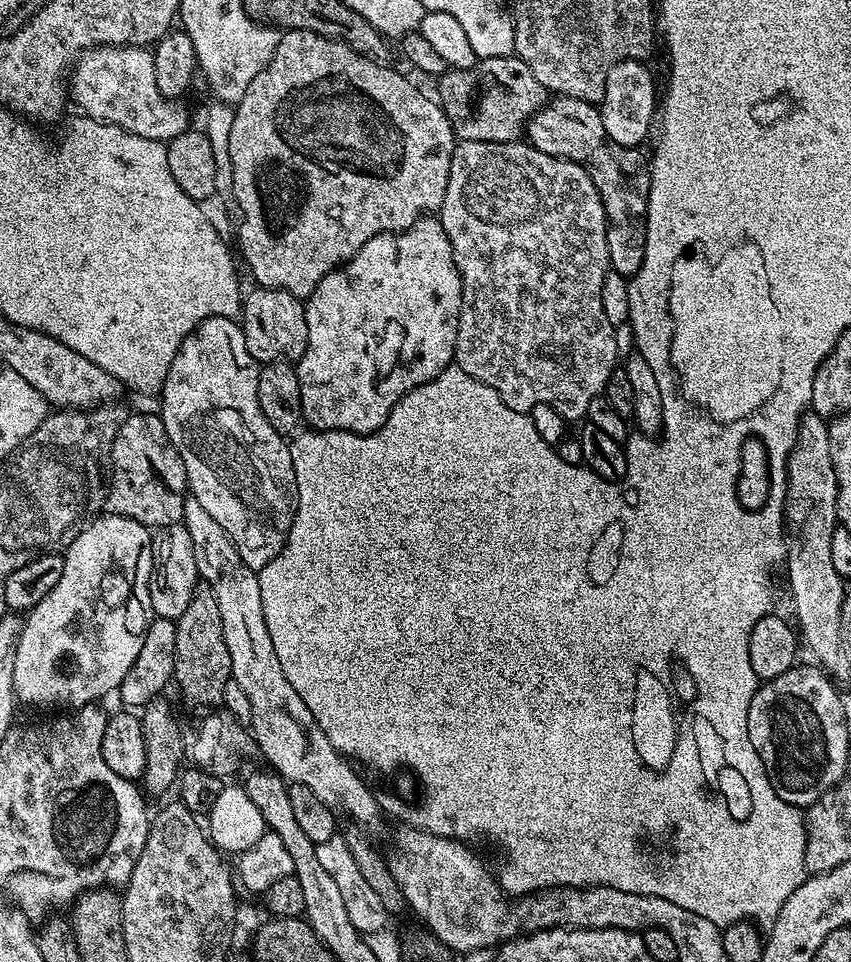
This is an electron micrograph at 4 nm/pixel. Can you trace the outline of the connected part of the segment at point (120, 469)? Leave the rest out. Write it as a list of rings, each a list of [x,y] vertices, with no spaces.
[[[136,412],[125,415],[124,424],[118,430],[112,447],[112,467],[110,479],[106,484],[107,511],[113,516],[134,518],[145,524],[150,530],[159,530],[178,524],[184,518],[184,501],[189,495],[188,475],[186,466],[178,454],[176,447],[166,434],[166,426],[160,421],[159,415],[152,412]]]

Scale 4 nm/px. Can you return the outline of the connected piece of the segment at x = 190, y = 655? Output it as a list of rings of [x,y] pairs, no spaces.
[[[207,586],[197,587],[186,610],[182,610],[175,622],[175,687],[180,687],[186,699],[201,704],[205,710],[223,705],[226,682],[232,679],[232,663],[230,650],[226,650],[226,638],[222,634],[222,614],[218,611],[218,598],[214,598],[214,590]]]

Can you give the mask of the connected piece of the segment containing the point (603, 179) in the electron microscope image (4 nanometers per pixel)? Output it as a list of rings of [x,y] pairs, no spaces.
[[[569,96],[549,99],[528,119],[526,140],[542,150],[542,154],[574,162],[590,174],[590,182],[594,182],[598,198],[602,198],[608,219],[606,246],[611,271],[631,278],[644,257],[644,215],[650,192],[650,168],[645,153],[643,156],[640,148],[618,146],[618,142],[606,134],[606,126],[602,126],[599,107]]]

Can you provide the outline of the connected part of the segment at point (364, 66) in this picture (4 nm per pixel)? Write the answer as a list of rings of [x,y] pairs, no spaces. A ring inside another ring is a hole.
[[[306,29],[285,31],[272,55],[272,61],[262,69],[258,78],[246,86],[239,104],[235,105],[233,125],[230,129],[230,159],[233,162],[233,198],[240,207],[240,252],[252,271],[255,283],[262,288],[281,288],[298,299],[307,298],[330,274],[351,256],[358,254],[370,238],[383,232],[405,232],[425,214],[439,213],[446,198],[450,178],[450,162],[457,146],[456,133],[444,109],[431,95],[423,96],[406,77],[395,72],[387,63],[380,63],[358,54],[340,40],[332,40]]]

